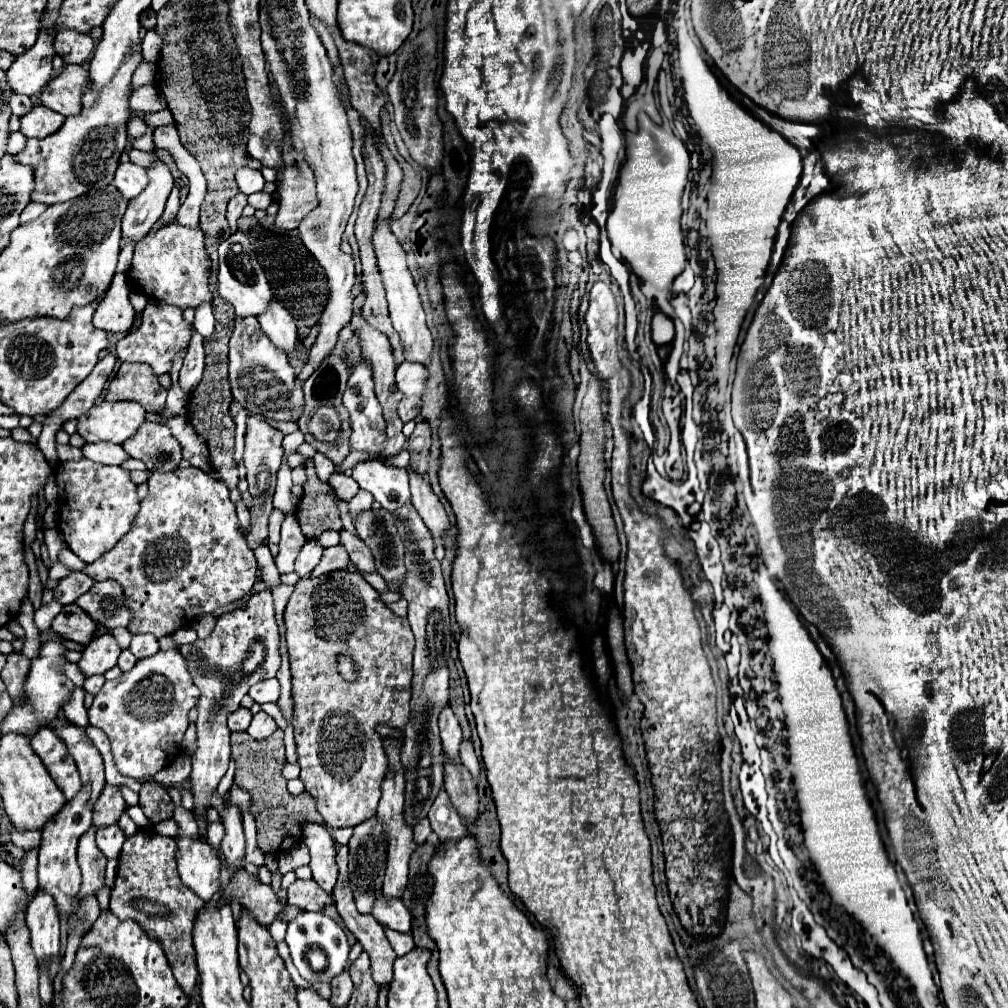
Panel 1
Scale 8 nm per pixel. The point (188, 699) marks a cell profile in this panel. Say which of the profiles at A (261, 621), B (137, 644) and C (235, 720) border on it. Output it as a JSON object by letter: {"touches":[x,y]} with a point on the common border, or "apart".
{"A":{"touches":[191,676]},"B":{"touches":[149,656]},"C":"apart"}

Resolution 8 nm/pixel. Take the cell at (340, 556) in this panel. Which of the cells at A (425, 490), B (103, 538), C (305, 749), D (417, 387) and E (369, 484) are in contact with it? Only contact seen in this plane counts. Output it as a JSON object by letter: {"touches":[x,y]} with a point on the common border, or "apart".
{"A":"apart","B":"apart","C":{"touches":[326,574]},"D":"apart","E":"apart"}

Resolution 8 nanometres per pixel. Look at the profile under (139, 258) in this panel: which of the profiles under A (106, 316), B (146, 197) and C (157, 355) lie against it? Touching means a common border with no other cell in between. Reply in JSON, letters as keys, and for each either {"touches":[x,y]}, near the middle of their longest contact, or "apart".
{"A":{"touches":[128,280]},"B":{"touches":[142,239]},"C":{"touches":[167,303]}}

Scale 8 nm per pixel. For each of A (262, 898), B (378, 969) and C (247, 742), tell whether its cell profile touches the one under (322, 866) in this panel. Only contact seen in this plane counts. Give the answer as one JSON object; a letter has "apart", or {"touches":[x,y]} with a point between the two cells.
{"A":"apart","B":{"touches":[337,870]},"C":{"touches":[310,822]}}

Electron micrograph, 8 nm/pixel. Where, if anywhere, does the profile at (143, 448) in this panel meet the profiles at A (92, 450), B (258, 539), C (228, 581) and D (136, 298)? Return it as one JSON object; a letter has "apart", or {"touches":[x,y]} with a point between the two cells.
{"A":{"touches":[125,450]},"B":"apart","C":{"touches":[164,471]},"D":"apart"}

